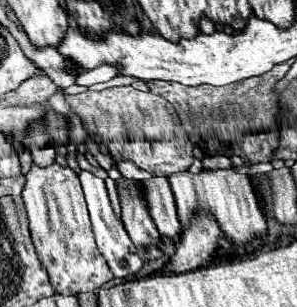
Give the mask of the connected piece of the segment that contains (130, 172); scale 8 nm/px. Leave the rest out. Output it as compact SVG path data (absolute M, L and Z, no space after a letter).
M119 161L119 163L117 163L117 169L119 169L119 173L121 173L125 179L149 179L149 177L153 177L153 175L149 175L149 171L139 169L139 167L133 165L131 161Z

